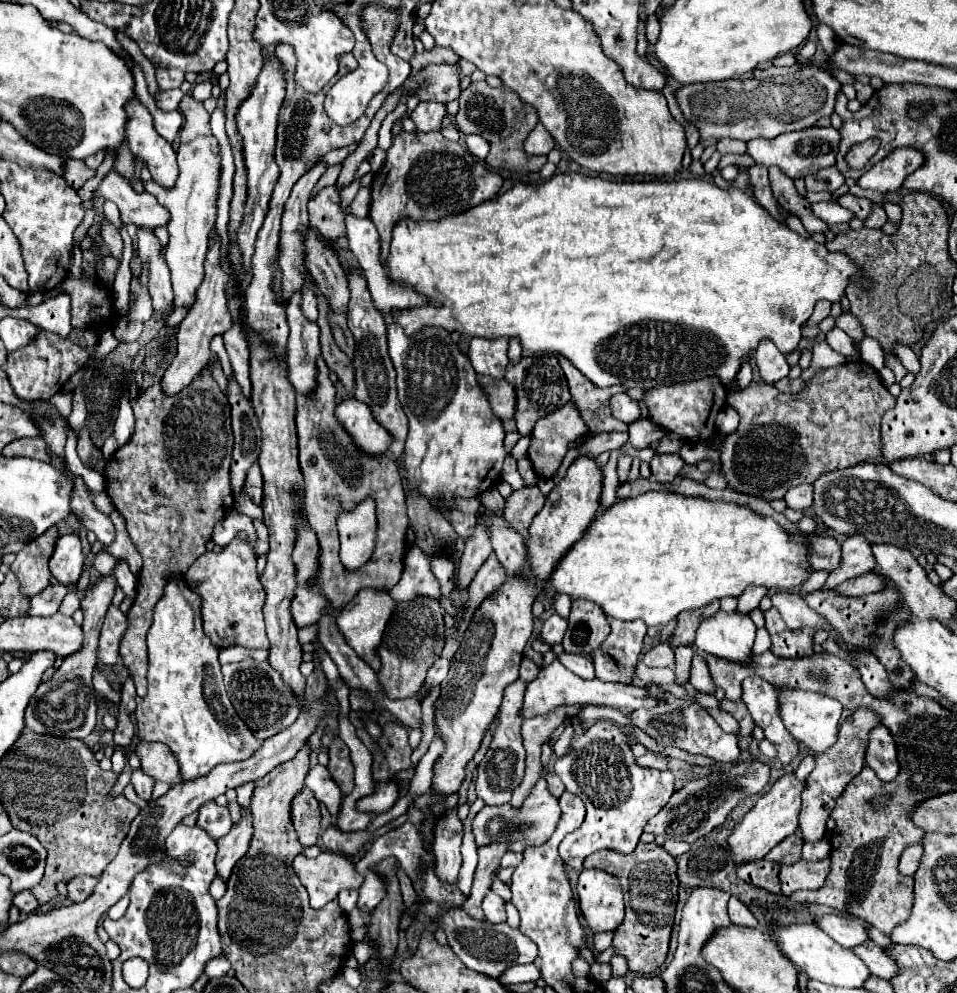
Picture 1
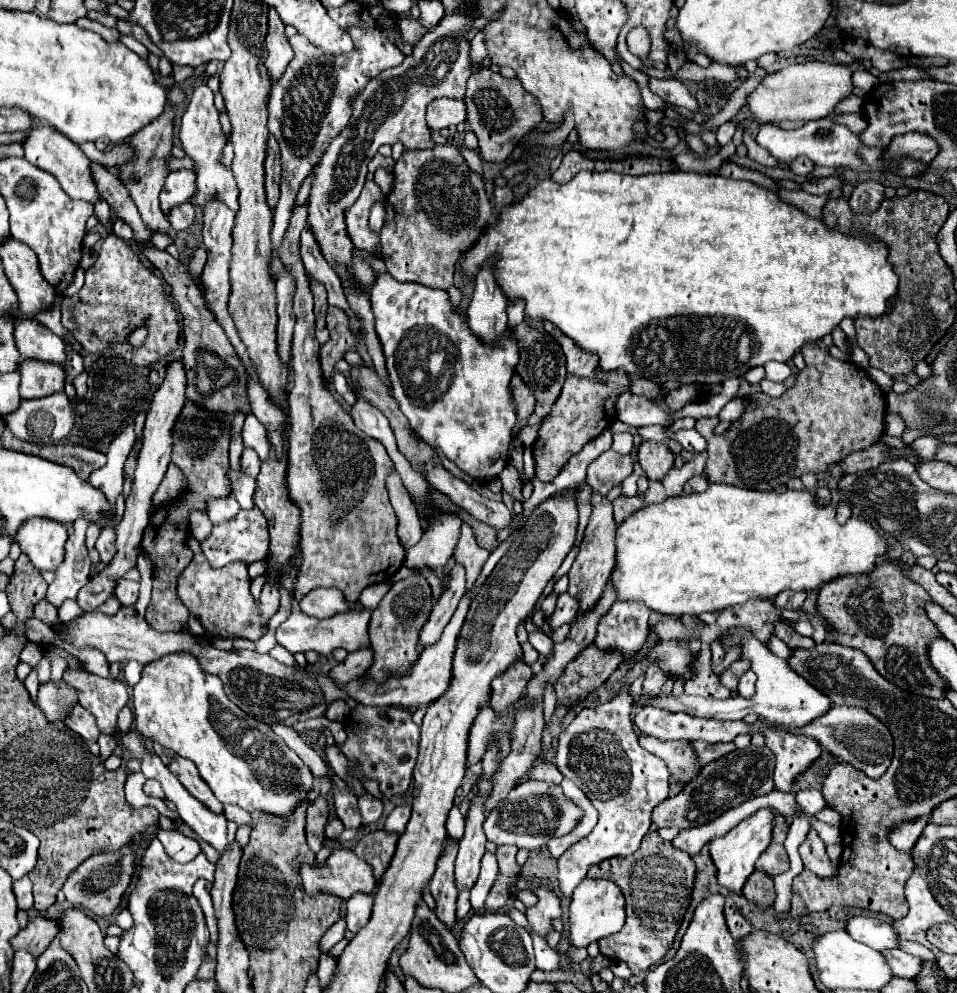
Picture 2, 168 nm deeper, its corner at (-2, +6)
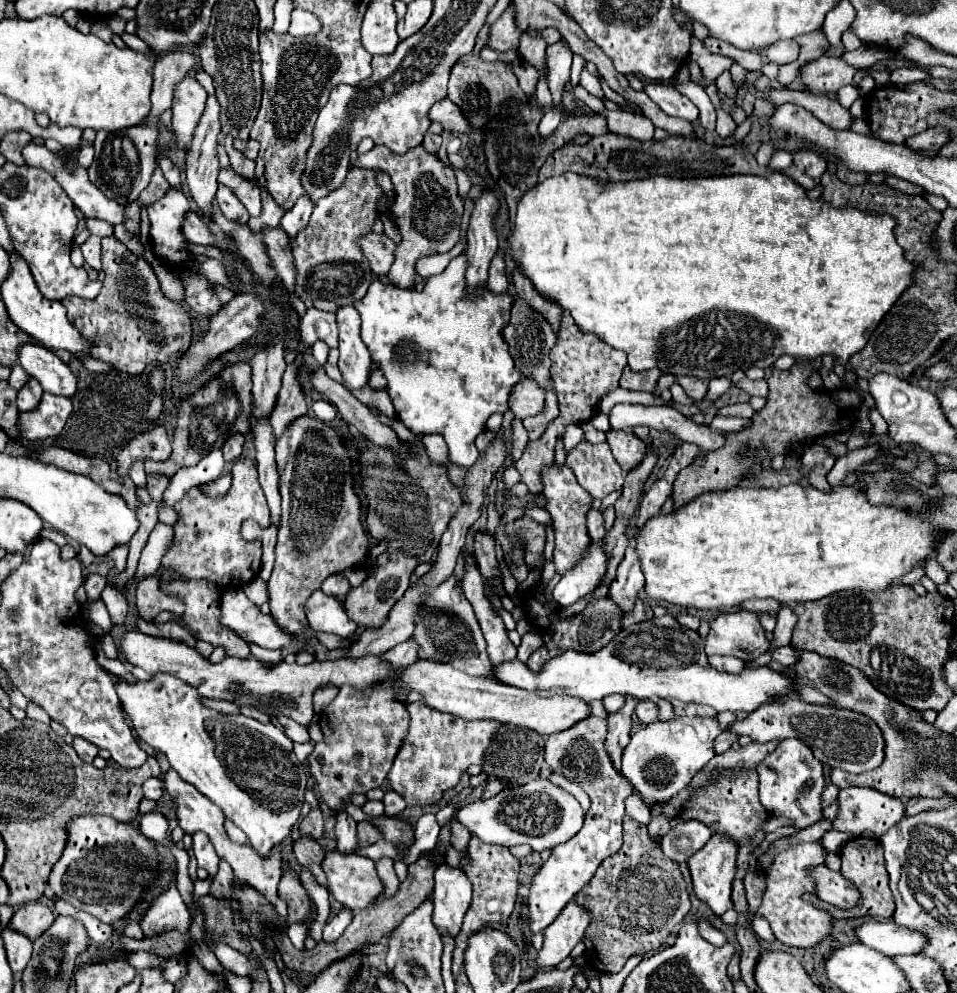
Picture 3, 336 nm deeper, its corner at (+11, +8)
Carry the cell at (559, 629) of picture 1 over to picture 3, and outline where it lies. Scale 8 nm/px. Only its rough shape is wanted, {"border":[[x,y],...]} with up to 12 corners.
{"border":[[594,542],[552,592],[560,608],[598,586],[606,572],[602,546]]}

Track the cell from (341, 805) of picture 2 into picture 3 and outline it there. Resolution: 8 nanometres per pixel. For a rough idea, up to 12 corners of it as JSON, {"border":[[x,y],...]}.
{"border":[[336,814],[338,852],[358,850],[356,820]]}

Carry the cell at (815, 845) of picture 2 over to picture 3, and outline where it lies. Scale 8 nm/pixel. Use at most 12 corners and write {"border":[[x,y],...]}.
{"border":[[812,866],[818,898],[838,908],[860,900],[858,888],[828,866]]}

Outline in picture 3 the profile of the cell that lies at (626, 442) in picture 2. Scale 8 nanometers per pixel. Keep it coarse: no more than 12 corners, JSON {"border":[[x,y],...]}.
{"border":[[582,424],[586,440],[592,444],[606,442],[606,434],[590,426]]}

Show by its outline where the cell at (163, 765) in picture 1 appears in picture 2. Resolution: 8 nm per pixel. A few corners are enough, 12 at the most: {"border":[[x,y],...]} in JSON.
{"border":[[173,756],[169,770],[193,798],[211,812],[223,804],[199,776],[191,760]]}

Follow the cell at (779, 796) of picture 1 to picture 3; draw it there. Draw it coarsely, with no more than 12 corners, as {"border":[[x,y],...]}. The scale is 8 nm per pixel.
{"border":[[712,834],[690,860],[694,892],[716,916],[732,908],[738,842]]}

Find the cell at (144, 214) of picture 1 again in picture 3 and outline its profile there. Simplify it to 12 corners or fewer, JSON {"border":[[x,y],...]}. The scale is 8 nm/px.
{"border":[[186,212],[182,234],[194,244],[214,244],[208,224]]}

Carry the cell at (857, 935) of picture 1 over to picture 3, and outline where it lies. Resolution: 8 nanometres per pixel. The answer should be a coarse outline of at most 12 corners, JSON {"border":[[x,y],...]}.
{"border":[[868,920],[856,938],[886,954],[918,954],[920,932]]}

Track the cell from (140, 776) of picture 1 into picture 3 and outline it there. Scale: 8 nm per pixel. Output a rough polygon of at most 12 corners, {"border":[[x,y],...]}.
{"border":[[148,778],[142,786],[144,798],[158,800],[162,796],[162,782]]}

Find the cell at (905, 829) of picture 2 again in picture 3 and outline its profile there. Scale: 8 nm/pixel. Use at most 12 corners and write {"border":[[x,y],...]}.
{"border":[[852,786],[832,828],[880,838],[906,816],[902,800]]}

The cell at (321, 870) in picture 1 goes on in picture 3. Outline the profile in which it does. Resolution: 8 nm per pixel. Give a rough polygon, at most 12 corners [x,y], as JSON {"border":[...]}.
{"border":[[360,854],[322,862],[330,894],[352,910],[382,894],[376,866]]}

